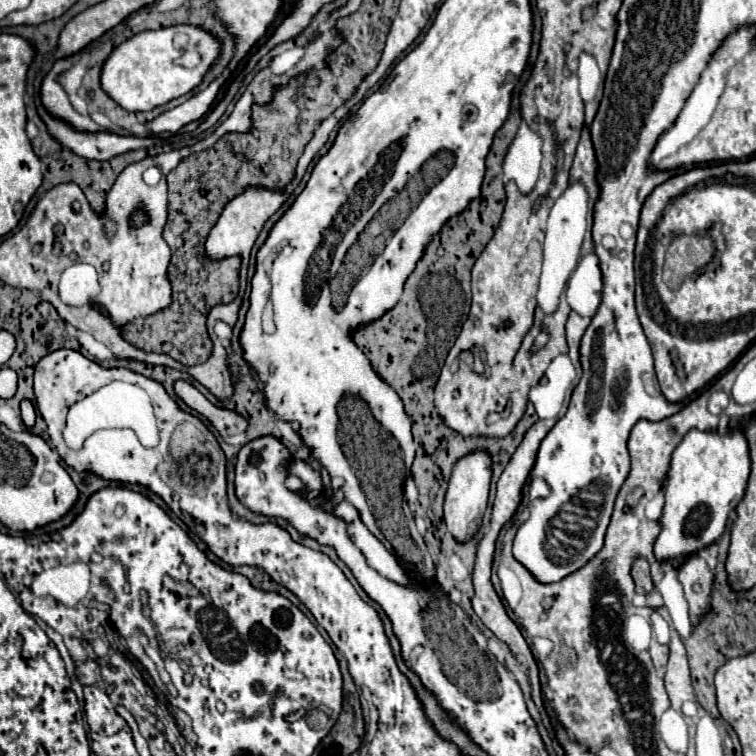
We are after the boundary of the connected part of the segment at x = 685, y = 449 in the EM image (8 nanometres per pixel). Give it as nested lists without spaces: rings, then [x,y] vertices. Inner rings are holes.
[[[691,430],[671,454],[665,482],[665,504],[659,520],[661,534],[655,540],[655,558],[661,564],[683,566],[691,556],[715,544],[725,530],[729,512],[745,494],[749,478],[749,450],[743,430],[733,434]]]

